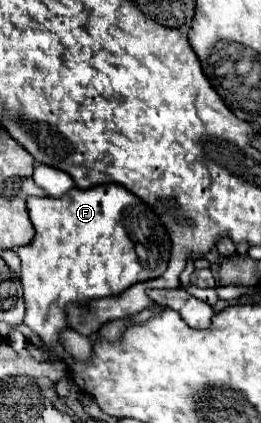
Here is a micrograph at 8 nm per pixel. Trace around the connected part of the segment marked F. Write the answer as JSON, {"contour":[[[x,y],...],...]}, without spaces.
{"contour":[[[104,183],[90,189],[74,187],[62,197],[30,197],[26,199],[26,207],[36,235],[28,245],[18,249],[22,259],[20,281],[26,301],[24,323],[38,333],[42,343],[48,347],[58,345],[60,331],[68,329],[64,313],[68,303],[88,303],[90,299],[120,295],[138,281],[160,277],[168,267],[172,241],[166,227],[142,199],[118,183]]]}

